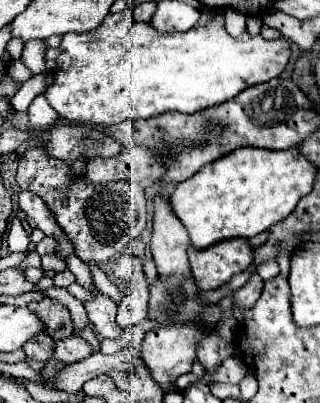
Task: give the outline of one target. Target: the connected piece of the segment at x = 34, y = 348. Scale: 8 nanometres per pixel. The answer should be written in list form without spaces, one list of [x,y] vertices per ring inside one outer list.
[[[39,332],[37,338],[33,336],[29,342],[23,344],[23,352],[37,360],[37,362],[47,362],[51,360],[51,354],[53,354],[53,348],[55,348],[55,342],[45,334],[45,332]]]

